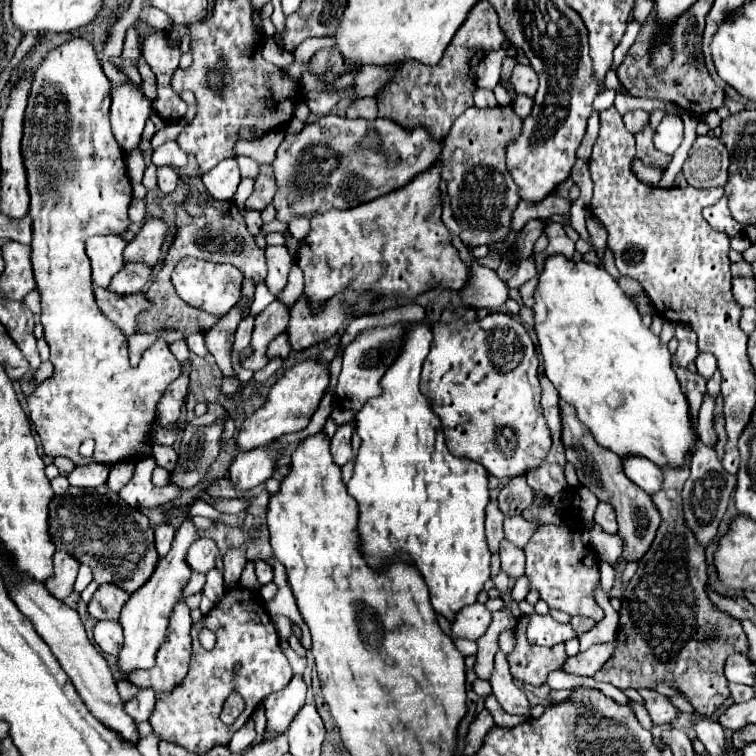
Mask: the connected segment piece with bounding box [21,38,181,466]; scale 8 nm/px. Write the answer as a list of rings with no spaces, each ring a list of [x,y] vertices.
[[[73,38],[69,42],[65,42],[63,46],[51,50],[47,54],[47,58],[43,60],[43,64],[35,70],[35,76],[33,76],[33,84],[31,84],[31,92],[29,92],[29,104],[27,104],[27,110],[25,110],[25,120],[23,120],[23,140],[21,140],[21,152],[23,152],[23,158],[25,158],[25,172],[27,172],[27,180],[29,180],[29,218],[31,218],[31,226],[33,226],[33,242],[31,242],[31,264],[33,264],[33,272],[35,272],[35,282],[37,282],[37,290],[41,294],[41,324],[43,324],[43,330],[45,330],[45,340],[51,348],[51,362],[55,366],[55,374],[47,380],[43,380],[37,390],[27,398],[27,404],[29,404],[29,416],[35,424],[35,430],[41,438],[41,444],[43,444],[43,450],[47,456],[67,456],[75,462],[75,466],[81,466],[81,464],[87,464],[87,458],[83,458],[79,454],[79,446],[91,438],[95,442],[95,454],[93,454],[93,462],[103,462],[103,464],[117,464],[117,462],[123,462],[127,458],[137,458],[139,456],[139,450],[147,444],[147,434],[151,430],[151,424],[155,422],[155,416],[157,416],[157,402],[163,394],[163,390],[181,374],[181,366],[179,362],[175,360],[175,356],[171,354],[167,342],[163,340],[157,340],[145,354],[143,354],[143,360],[139,362],[139,368],[131,368],[129,366],[129,354],[127,354],[127,340],[123,336],[123,332],[113,324],[109,322],[109,318],[105,318],[101,314],[101,310],[97,308],[97,302],[93,298],[93,284],[91,284],[91,266],[89,266],[89,258],[85,254],[85,240],[89,236],[97,236],[97,234],[121,234],[123,230],[129,228],[129,216],[127,216],[127,210],[129,210],[129,204],[131,204],[131,198],[133,198],[133,190],[131,190],[131,182],[129,182],[129,176],[127,176],[127,170],[125,170],[125,160],[123,160],[123,152],[121,152],[121,146],[117,144],[111,128],[109,128],[109,106],[111,106],[111,82],[107,80],[107,76],[103,74],[103,68],[97,60],[97,54],[93,50],[93,46],[83,40],[83,38]]]

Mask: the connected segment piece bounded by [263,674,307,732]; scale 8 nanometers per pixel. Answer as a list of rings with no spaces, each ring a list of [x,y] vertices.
[[[293,674],[291,682],[279,692],[269,696],[263,704],[267,708],[267,730],[269,732],[285,732],[293,716],[305,704],[307,686],[299,674]]]

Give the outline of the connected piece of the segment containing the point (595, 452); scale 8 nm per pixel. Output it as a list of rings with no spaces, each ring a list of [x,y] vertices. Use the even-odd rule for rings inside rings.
[[[561,400],[561,442],[565,446],[565,454],[567,454],[567,462],[573,464],[579,482],[583,486],[587,486],[597,498],[599,502],[607,502],[613,506],[613,510],[617,512],[617,520],[619,520],[619,536],[625,544],[623,548],[623,560],[625,562],[639,562],[645,552],[649,550],[657,528],[659,528],[659,512],[651,500],[651,496],[643,496],[641,488],[637,488],[637,484],[633,484],[625,472],[623,472],[623,460],[619,456],[615,456],[613,452],[609,452],[607,448],[599,446],[593,440],[593,434],[589,432],[589,428],[585,428],[585,424],[581,424],[581,420],[577,420],[575,408],[571,404],[565,404]]]

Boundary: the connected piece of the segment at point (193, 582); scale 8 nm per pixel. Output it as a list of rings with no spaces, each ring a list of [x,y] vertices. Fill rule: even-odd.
[[[193,572],[188,584],[186,585],[182,592],[181,599],[185,600],[187,597],[195,593],[201,592],[205,582],[206,582],[205,574]]]

